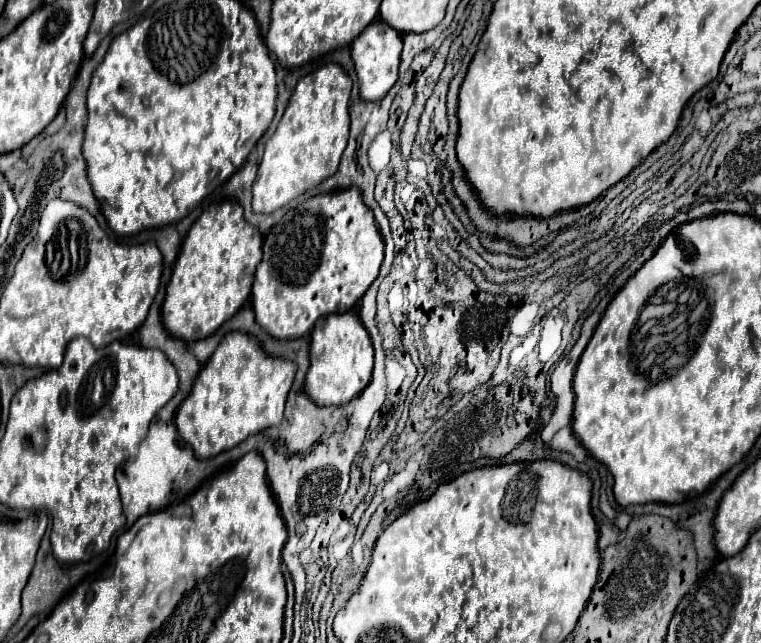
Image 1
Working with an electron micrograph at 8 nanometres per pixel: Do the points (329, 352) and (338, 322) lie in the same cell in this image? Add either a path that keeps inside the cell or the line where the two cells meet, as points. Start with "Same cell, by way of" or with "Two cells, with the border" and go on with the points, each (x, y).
Same cell, by way of (332, 337)

